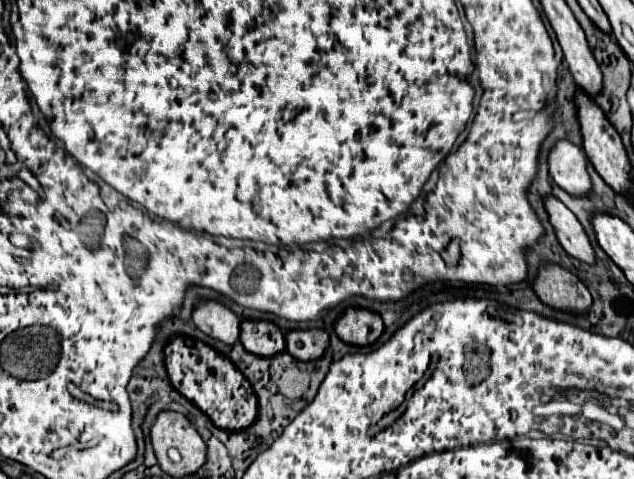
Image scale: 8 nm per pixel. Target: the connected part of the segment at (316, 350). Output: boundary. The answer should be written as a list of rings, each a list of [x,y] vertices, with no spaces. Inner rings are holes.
[[[293,329],[285,333],[285,351],[301,361],[321,357],[327,345],[329,333],[325,329]]]

